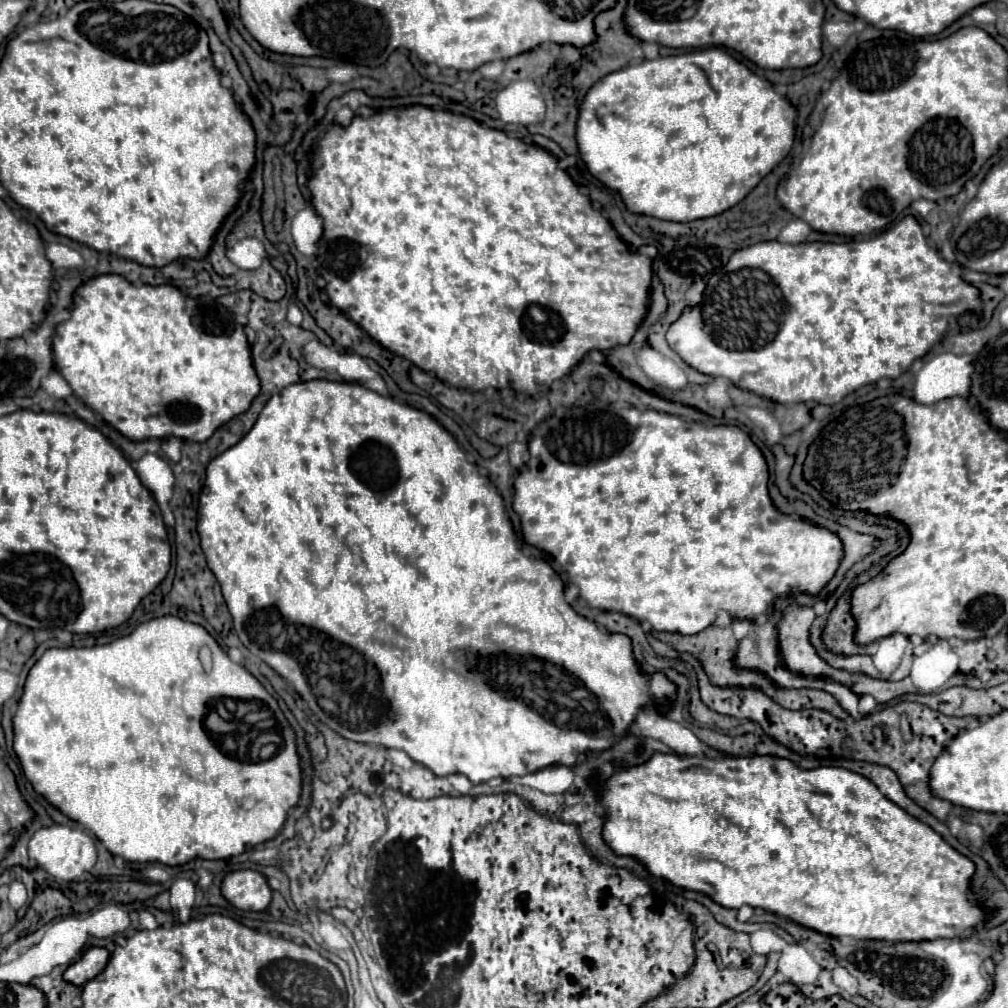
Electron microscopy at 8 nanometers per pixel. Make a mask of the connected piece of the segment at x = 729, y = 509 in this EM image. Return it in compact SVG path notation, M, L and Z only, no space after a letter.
M586 403L560 407L550 417L540 421L528 441L530 461L518 469L514 479L512 509L522 523L522 537L528 545L534 545L548 555L568 573L568 581L578 587L580 597L594 609L618 611L638 621L648 621L654 631L672 631L680 635L694 635L706 629L716 619L716 609L728 609L736 619L752 621L764 613L774 599L784 595L810 593L816 595L836 573L842 559L842 541L828 529L816 527L808 521L796 521L782 515L768 497L768 467L760 449L752 443L748 433L730 425L704 427L696 421L684 421L676 415L660 411L640 411L636 407L618 407L604 403Z

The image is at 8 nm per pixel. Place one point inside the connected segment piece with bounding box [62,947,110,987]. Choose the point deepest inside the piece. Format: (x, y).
(93, 960)

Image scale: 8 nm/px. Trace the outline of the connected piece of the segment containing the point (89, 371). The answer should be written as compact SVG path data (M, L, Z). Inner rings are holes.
M98 275L82 283L72 295L70 319L54 329L54 365L74 395L98 411L130 441L150 437L180 437L206 441L220 425L248 411L260 383L250 361L244 325L214 301L188 297L172 285L132 285L122 275Z

